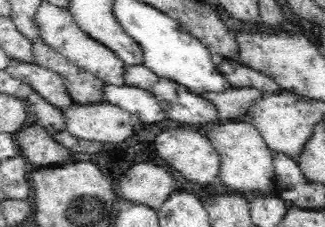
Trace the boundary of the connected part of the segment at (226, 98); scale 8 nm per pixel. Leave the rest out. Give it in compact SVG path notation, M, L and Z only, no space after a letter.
M232 87L222 92L205 92L201 96L217 107L218 120L223 121L247 114L261 92L255 88Z

